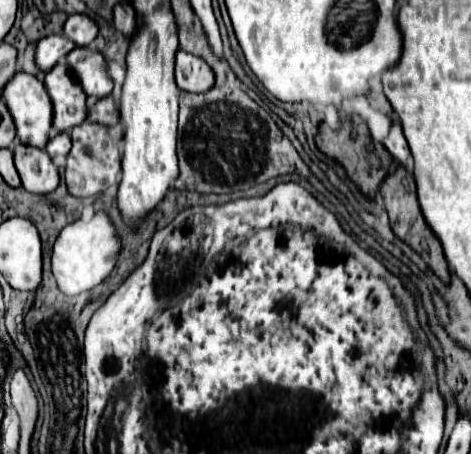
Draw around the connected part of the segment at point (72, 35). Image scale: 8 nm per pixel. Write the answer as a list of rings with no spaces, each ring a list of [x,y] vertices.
[[[71,14],[65,22],[63,34],[69,36],[69,40],[73,40],[77,46],[89,46],[97,38],[99,26],[85,14]]]

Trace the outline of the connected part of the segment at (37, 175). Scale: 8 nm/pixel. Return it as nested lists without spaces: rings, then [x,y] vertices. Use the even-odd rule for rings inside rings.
[[[17,144],[13,154],[15,154],[15,168],[21,176],[25,190],[35,194],[47,194],[57,188],[59,172],[45,150]]]

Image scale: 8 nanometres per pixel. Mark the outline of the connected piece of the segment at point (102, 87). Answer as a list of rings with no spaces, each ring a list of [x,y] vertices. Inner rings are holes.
[[[75,48],[67,54],[67,64],[77,74],[89,98],[105,98],[113,90],[113,80],[107,74],[107,60],[95,48]]]

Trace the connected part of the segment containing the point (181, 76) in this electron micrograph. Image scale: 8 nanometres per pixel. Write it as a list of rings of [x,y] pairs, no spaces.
[[[179,50],[175,62],[175,80],[185,92],[207,92],[215,84],[215,72],[203,58]]]

